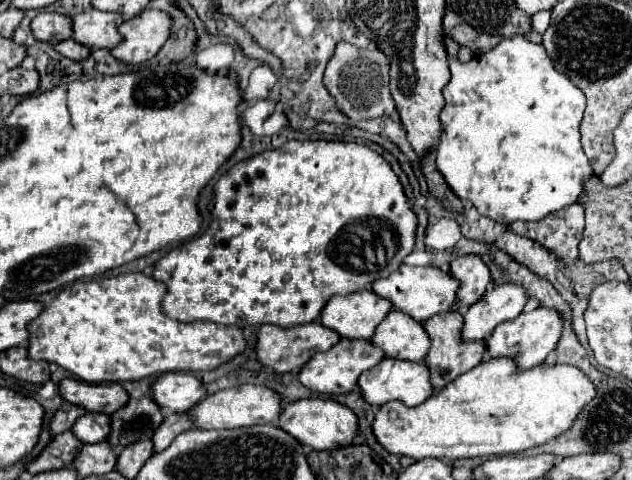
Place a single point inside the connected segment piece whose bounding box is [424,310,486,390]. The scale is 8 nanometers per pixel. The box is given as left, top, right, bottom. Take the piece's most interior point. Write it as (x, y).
(449, 357)

